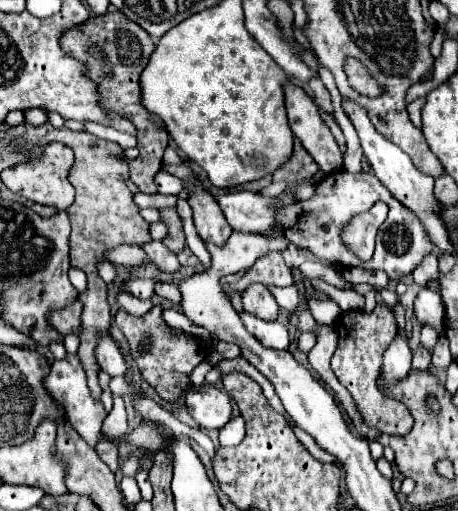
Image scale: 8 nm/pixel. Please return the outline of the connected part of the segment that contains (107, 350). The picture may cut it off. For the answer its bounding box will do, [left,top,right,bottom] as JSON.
[95,332,127,376]

